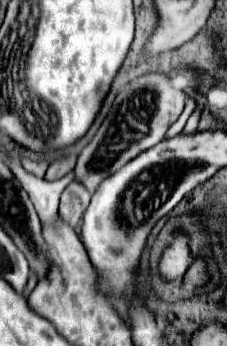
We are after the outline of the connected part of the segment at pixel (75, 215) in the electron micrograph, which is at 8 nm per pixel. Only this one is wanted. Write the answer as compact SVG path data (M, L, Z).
M71 181L61 195L61 205L59 205L61 219L75 229L87 209L89 201L91 201L91 193L77 181Z

